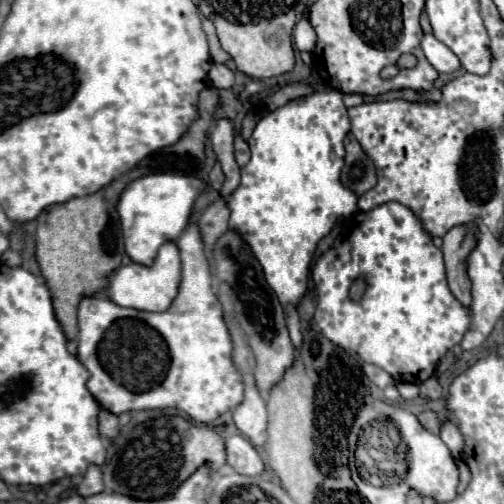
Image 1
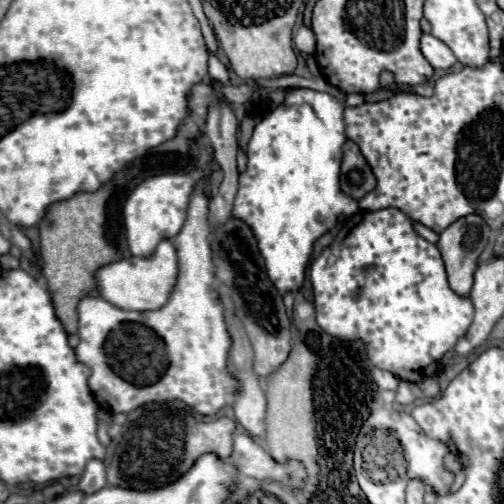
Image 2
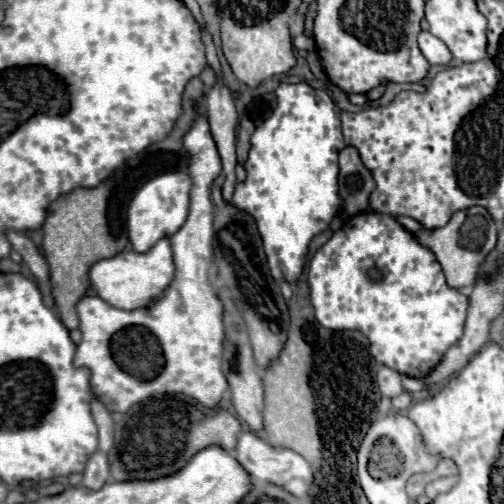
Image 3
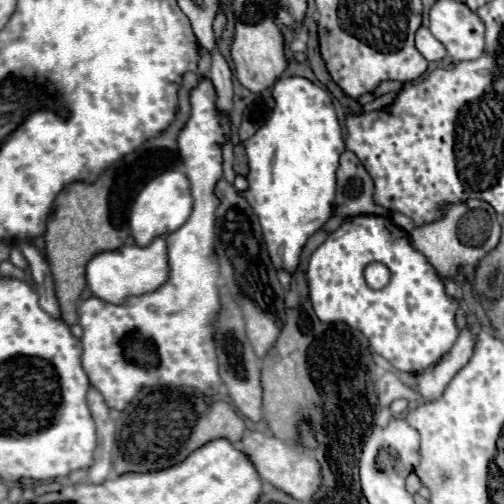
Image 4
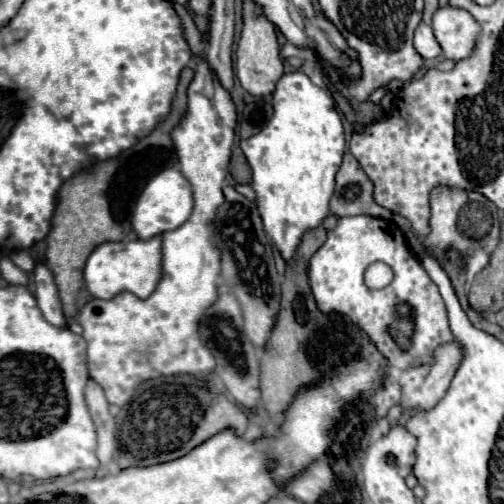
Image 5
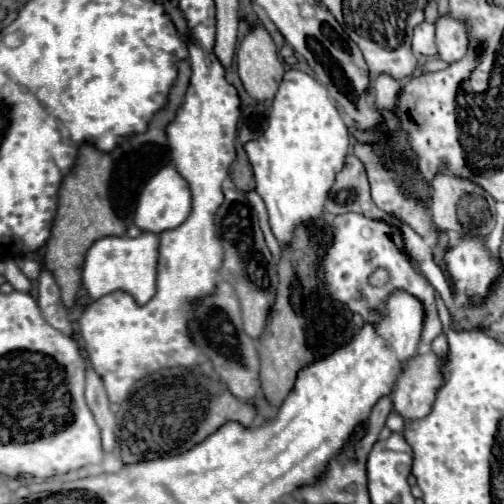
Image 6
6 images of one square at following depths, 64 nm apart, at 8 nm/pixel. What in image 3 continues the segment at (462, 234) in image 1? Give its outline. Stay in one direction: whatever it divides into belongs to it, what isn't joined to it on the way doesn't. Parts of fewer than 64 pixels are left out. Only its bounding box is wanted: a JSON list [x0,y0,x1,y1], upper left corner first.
[416,208,498,290]

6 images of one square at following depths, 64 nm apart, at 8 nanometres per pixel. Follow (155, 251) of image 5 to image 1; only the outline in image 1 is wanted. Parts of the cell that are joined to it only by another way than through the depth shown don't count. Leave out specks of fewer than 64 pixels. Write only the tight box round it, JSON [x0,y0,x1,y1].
[110,242,182,312]

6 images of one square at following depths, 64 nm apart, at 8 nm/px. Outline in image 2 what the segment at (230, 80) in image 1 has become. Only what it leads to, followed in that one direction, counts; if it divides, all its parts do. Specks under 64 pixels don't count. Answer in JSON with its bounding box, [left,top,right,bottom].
[208,53,229,84]

